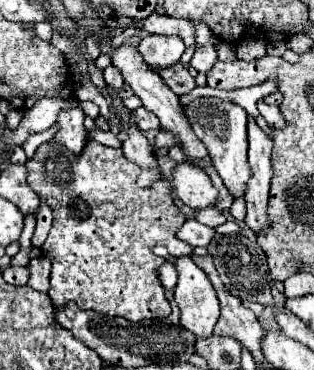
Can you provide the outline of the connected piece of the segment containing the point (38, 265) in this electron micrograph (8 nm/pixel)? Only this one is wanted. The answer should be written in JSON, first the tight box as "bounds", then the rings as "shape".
{"bounds":[28,255,50,293],"shape":[[[40,255],[40,257],[34,257],[28,265],[30,269],[30,281],[28,285],[40,293],[48,293],[48,277],[50,277],[50,261]]]}

